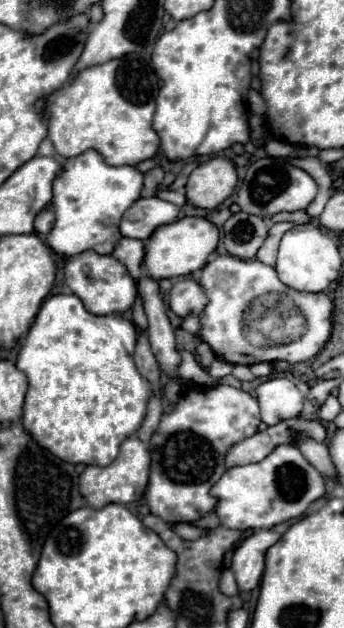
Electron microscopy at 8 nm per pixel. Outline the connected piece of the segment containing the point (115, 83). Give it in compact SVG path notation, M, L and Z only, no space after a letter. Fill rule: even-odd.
M127 54L123 58L115 58L97 66L87 66L77 74L73 82L51 92L51 96L37 100L35 108L39 114L47 116L49 140L61 158L75 158L87 150L95 150L111 166L127 166L127 164L133 166L153 158L159 152L159 138L151 130L157 90L159 90L159 80L151 64L139 54Z

